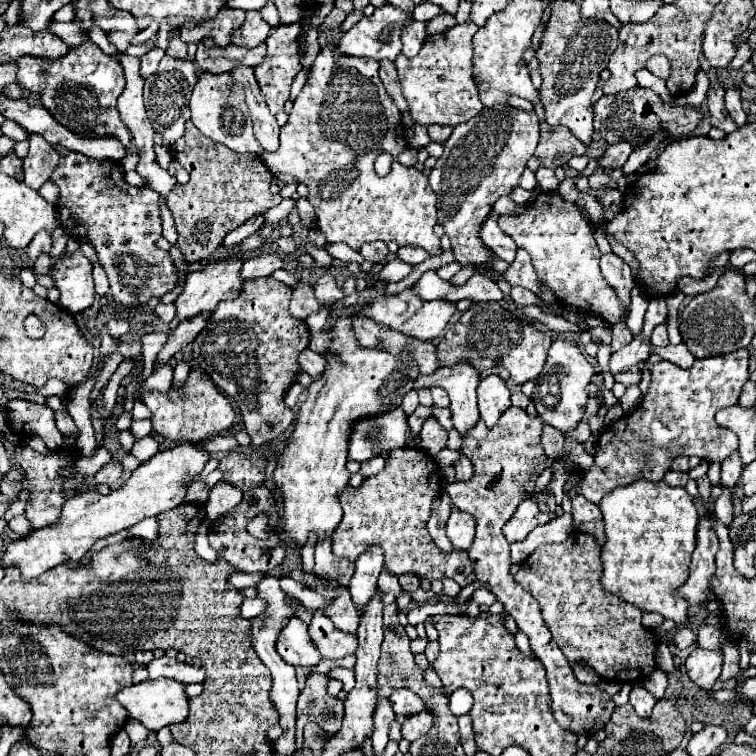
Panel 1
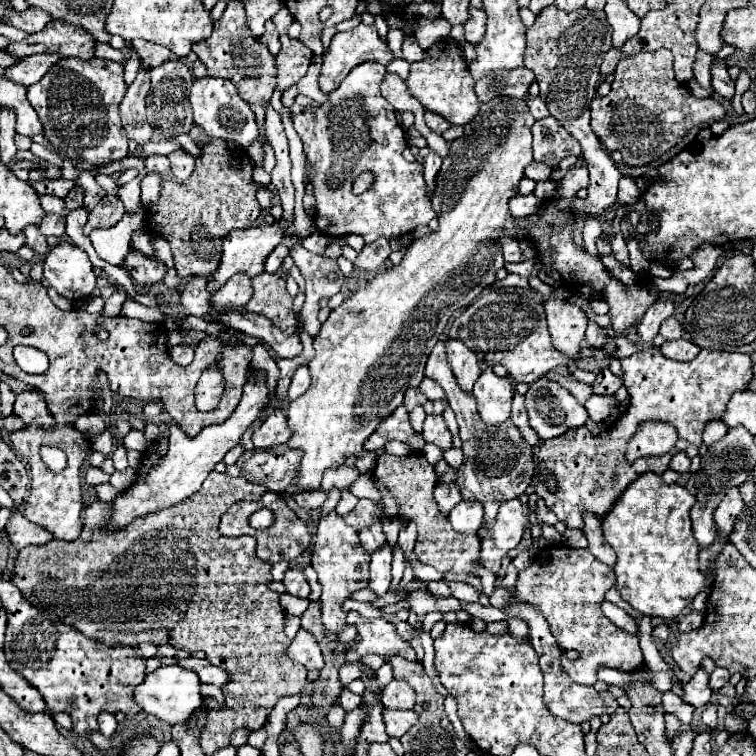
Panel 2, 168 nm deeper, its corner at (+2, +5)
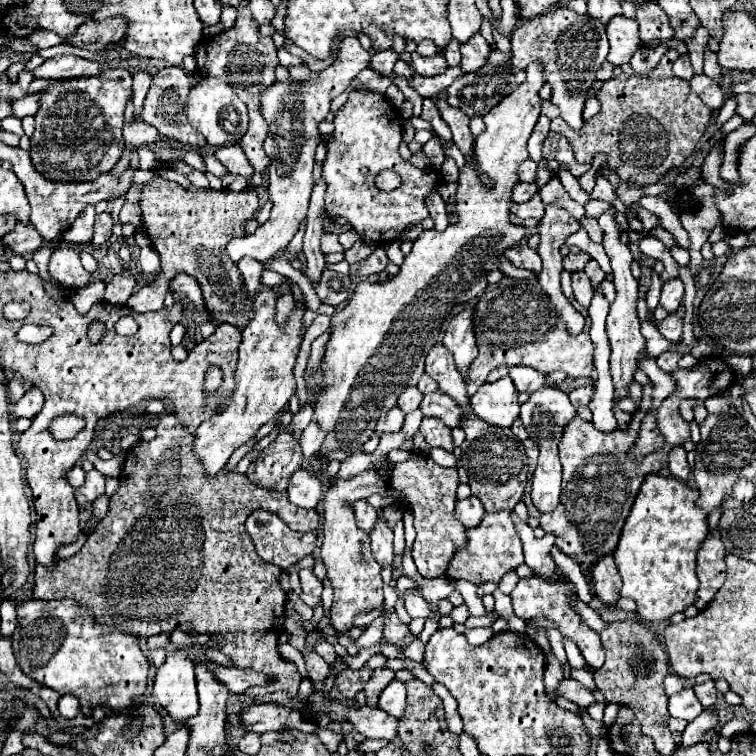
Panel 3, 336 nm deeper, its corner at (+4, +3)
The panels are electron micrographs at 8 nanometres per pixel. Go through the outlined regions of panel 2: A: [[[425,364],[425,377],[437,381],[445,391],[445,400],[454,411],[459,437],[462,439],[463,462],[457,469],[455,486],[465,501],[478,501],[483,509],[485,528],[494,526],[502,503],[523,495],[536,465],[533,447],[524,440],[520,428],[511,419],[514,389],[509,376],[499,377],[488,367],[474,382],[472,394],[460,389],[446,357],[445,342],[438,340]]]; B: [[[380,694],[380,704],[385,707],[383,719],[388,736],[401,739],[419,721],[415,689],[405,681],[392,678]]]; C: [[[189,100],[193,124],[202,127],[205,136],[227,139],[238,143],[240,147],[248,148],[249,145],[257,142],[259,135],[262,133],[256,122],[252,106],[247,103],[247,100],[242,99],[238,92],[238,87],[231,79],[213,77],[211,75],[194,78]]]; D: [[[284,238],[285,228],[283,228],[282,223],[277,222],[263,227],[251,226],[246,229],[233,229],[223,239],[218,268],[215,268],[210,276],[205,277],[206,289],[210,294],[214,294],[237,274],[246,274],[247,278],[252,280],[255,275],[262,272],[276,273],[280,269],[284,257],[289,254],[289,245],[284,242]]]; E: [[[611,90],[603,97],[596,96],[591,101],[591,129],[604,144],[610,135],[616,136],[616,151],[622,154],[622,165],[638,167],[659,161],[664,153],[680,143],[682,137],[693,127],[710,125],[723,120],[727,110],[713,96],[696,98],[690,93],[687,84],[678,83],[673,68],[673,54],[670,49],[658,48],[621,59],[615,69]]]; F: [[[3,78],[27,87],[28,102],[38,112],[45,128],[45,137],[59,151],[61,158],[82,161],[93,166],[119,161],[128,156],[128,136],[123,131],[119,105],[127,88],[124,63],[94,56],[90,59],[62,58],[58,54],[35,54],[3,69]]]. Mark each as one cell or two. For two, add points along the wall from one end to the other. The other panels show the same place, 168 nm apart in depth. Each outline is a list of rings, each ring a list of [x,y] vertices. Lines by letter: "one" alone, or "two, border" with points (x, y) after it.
A: two, border (472, 393), (477, 413), (484, 422), (497, 424), (510, 418)
B: two, border (385, 709), (400, 709), (415, 710)
C: one
D: two, border (284, 242), (279, 243), (265, 257), (263, 260), (263, 271)
E: one
F: two, border (62, 58), (56, 61), (40, 78), (27, 88)

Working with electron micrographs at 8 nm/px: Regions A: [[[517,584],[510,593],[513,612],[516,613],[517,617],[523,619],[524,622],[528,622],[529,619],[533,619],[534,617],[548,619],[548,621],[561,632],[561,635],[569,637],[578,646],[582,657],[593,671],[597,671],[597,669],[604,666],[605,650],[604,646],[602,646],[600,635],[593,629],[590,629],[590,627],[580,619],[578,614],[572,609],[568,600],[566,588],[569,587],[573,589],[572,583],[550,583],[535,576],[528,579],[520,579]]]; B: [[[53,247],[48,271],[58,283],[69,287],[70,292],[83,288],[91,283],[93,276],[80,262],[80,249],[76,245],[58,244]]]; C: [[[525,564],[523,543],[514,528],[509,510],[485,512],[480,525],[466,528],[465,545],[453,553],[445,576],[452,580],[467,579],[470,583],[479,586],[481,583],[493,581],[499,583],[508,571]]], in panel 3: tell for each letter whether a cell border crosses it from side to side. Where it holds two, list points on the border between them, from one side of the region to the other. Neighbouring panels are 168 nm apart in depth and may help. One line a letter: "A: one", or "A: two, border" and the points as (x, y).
A: one
B: one
C: one

